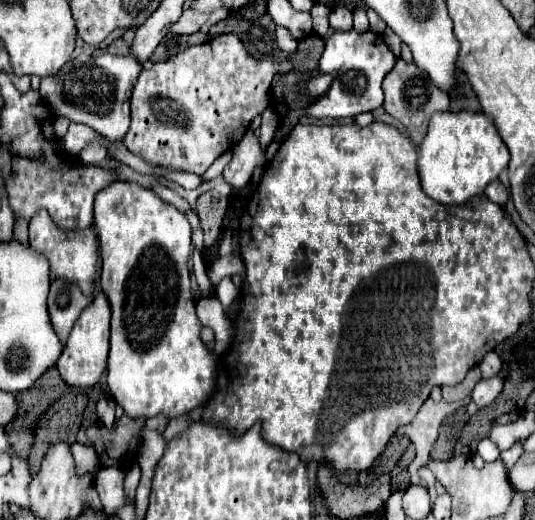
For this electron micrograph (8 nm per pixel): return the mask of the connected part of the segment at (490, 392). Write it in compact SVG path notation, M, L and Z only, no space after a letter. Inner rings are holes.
M490 377L490 379L482 379L474 391L472 391L472 401L478 405L478 407L486 407L490 405L502 391L502 385L504 385L504 379L502 377Z

